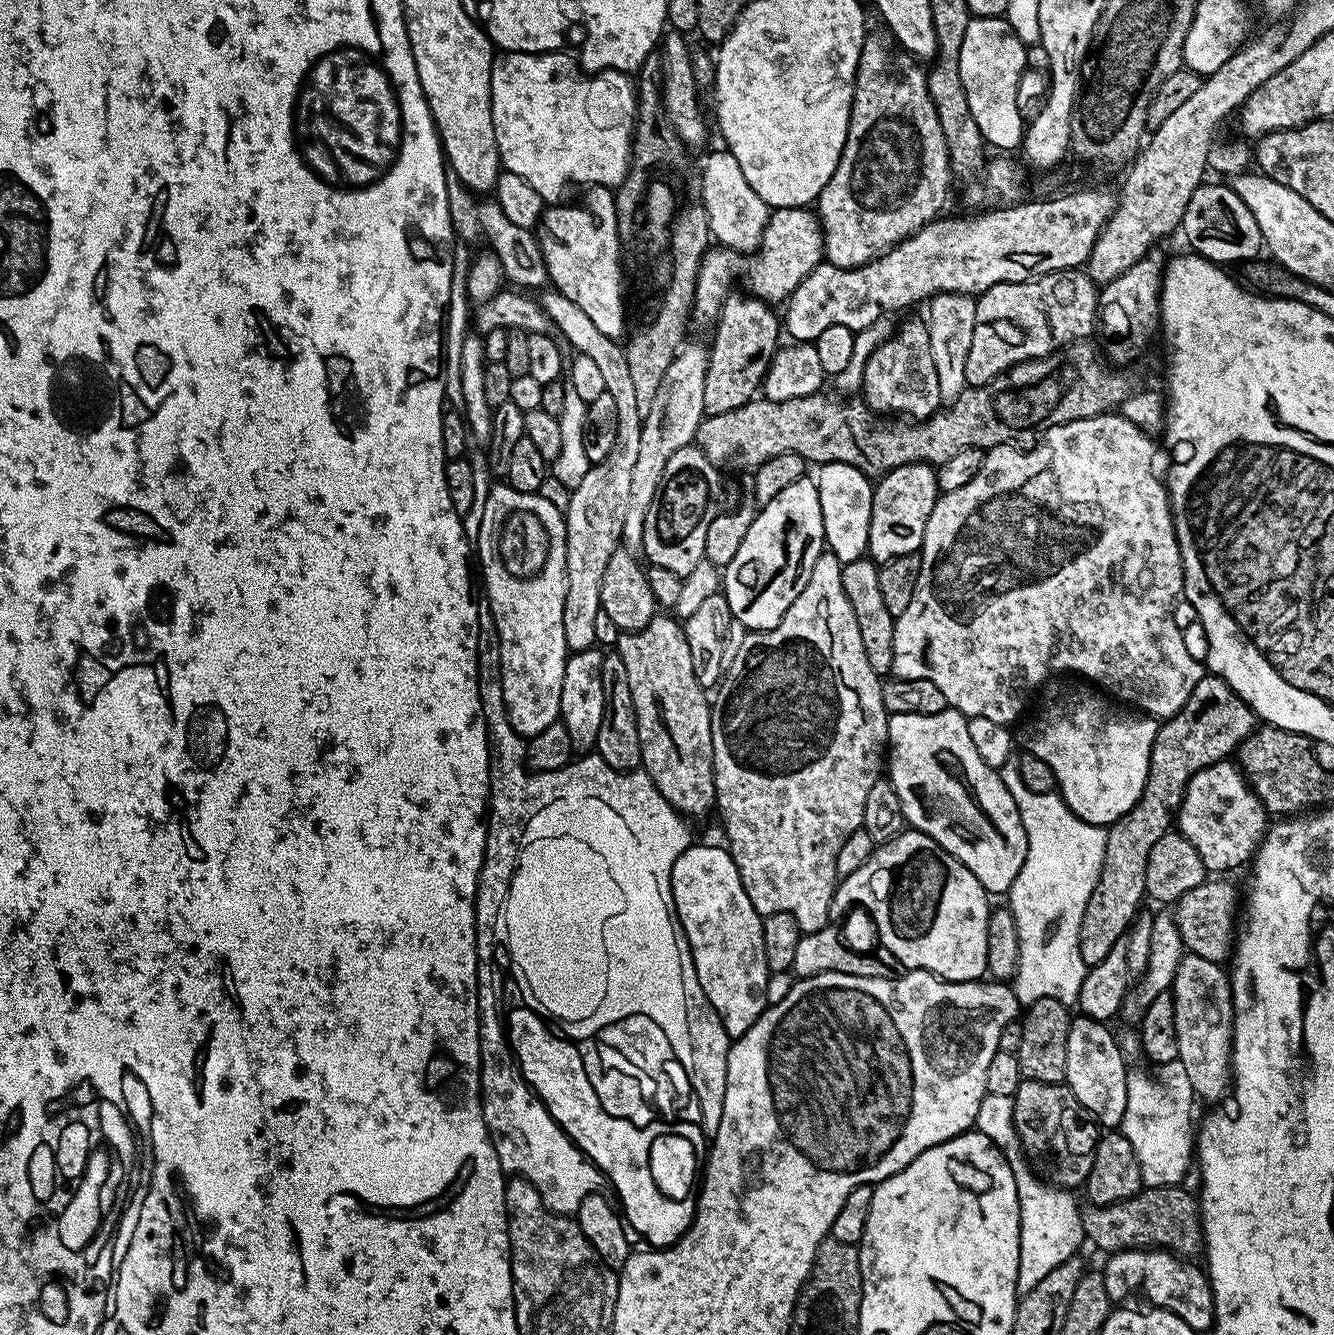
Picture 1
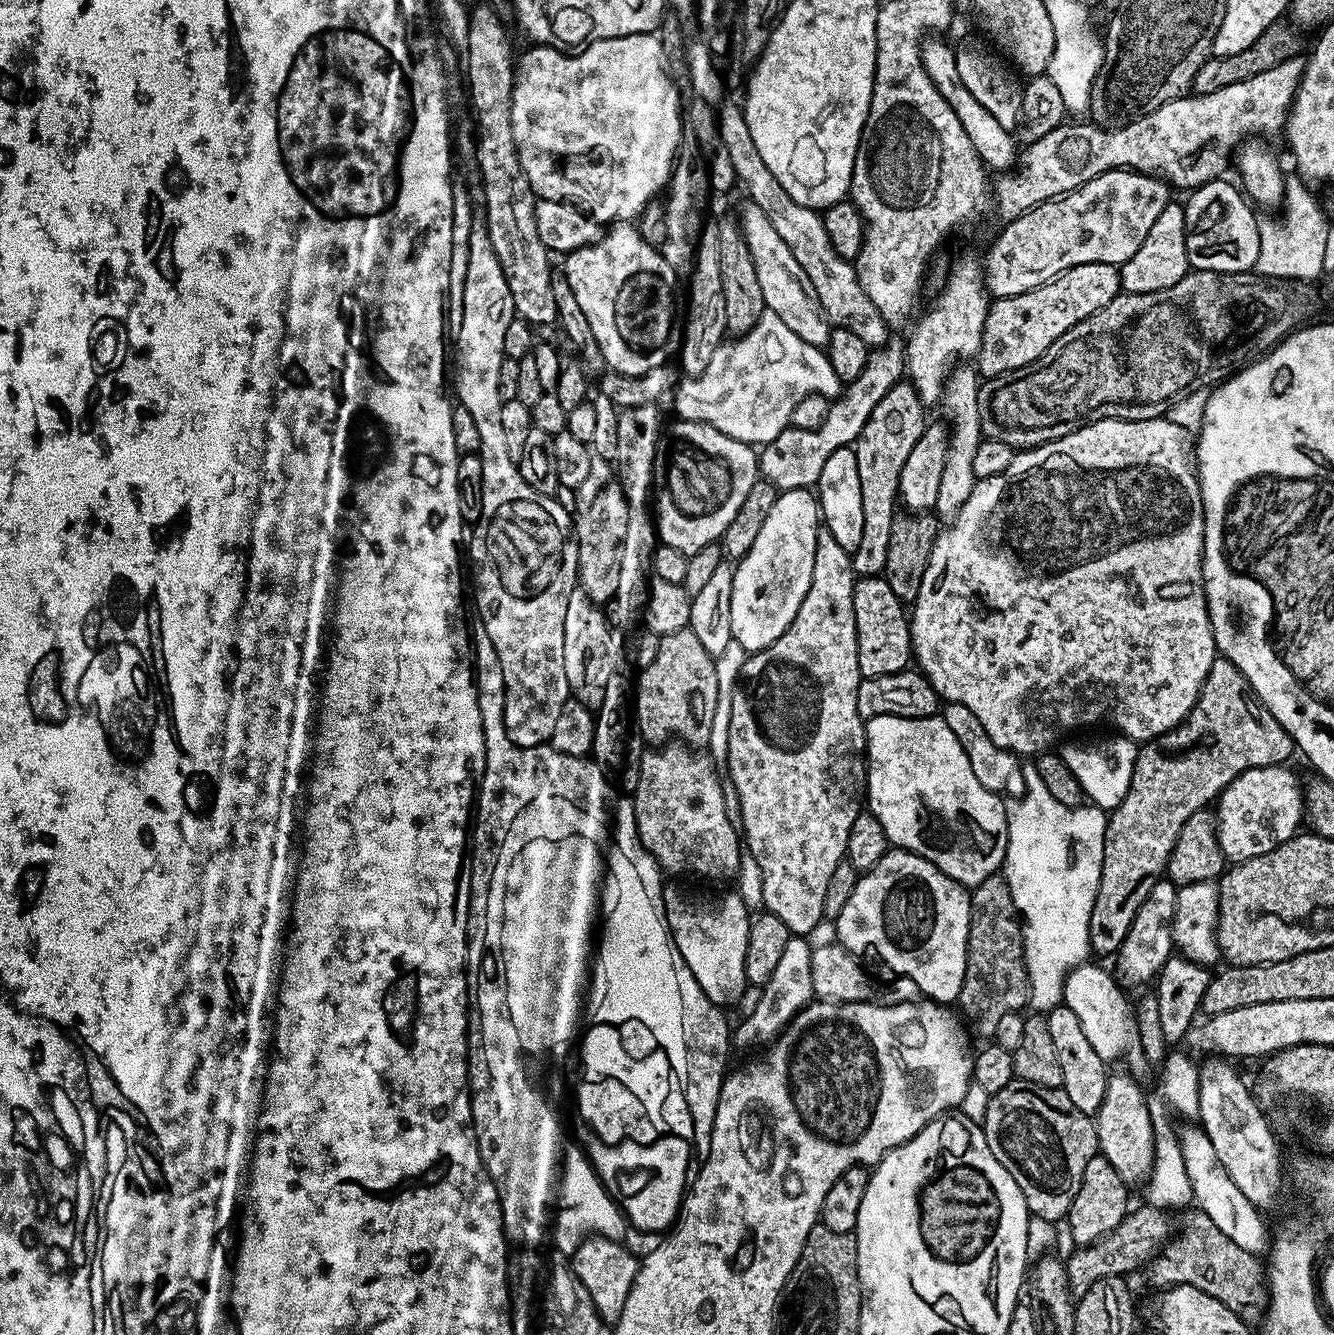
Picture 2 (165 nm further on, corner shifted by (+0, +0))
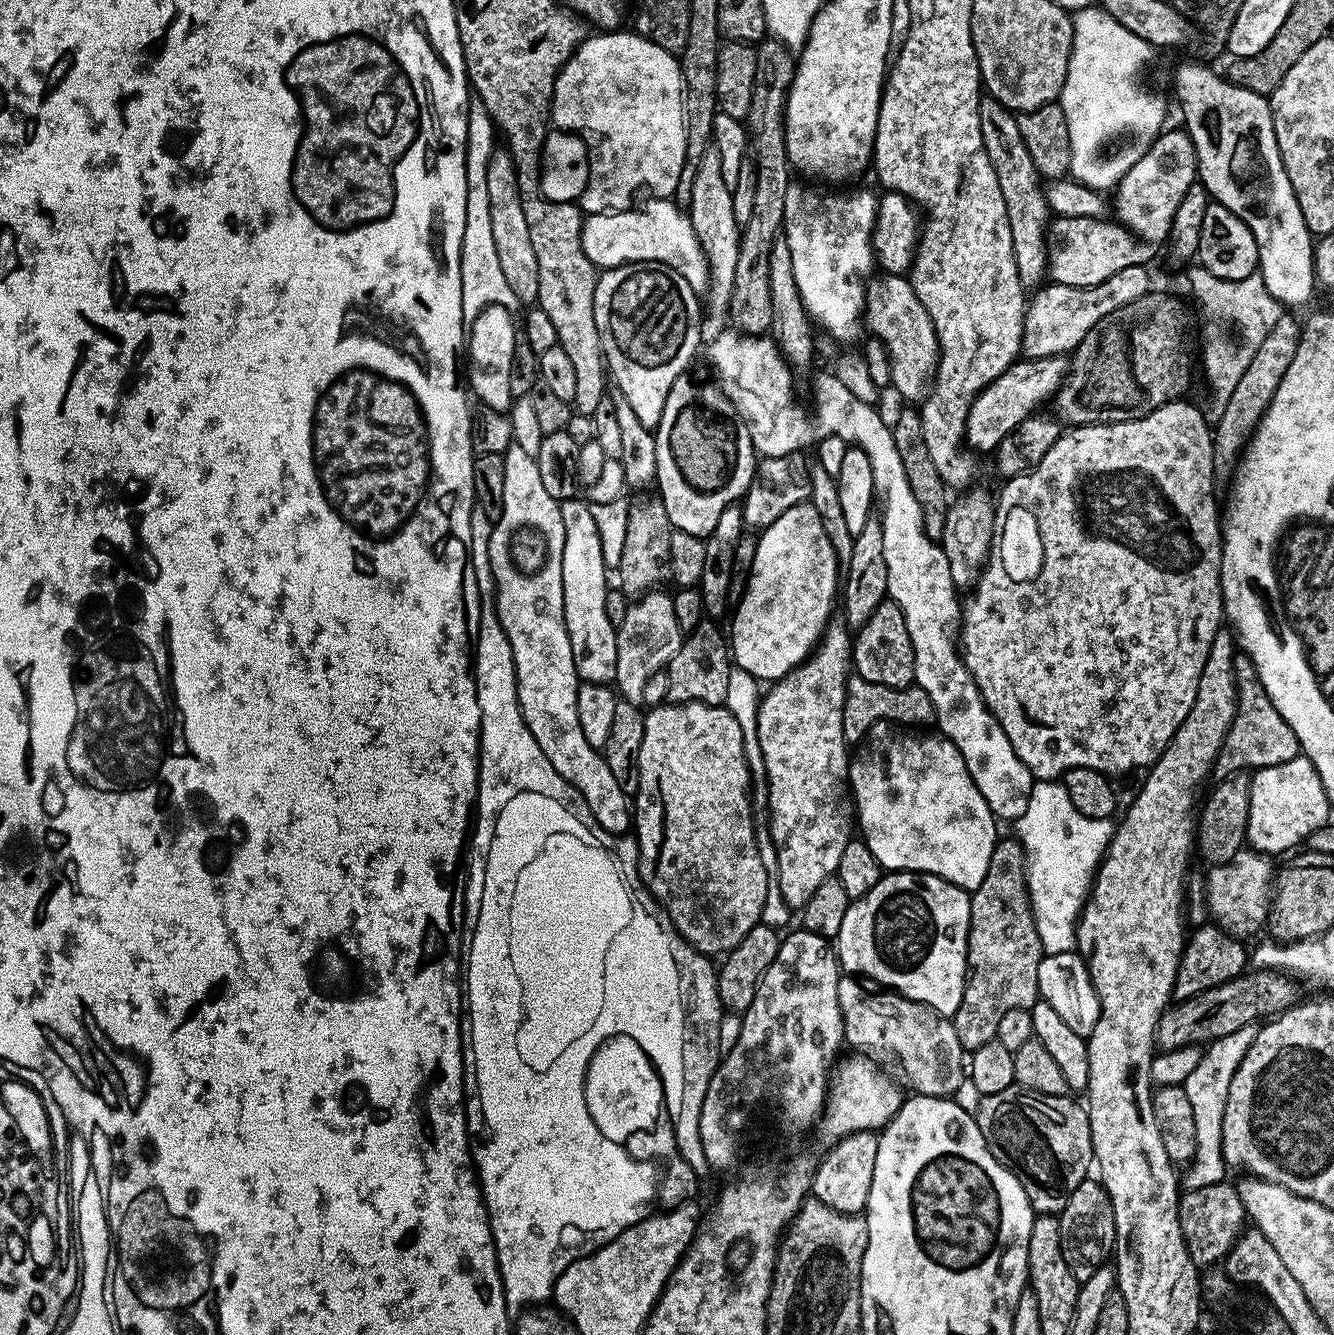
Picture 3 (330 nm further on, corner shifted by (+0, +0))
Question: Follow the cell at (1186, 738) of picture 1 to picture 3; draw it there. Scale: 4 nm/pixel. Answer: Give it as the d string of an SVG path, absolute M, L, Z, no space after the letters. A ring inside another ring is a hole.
M1237 654L1234 658L1234 670L1236 671L1236 713L1234 722L1222 742L1220 752L1216 755L1214 765L1215 775L1220 778L1235 772L1278 766L1301 755L1300 743L1294 730L1290 730L1282 714L1278 714L1278 710L1270 702L1258 678L1258 670L1254 662L1249 656Z

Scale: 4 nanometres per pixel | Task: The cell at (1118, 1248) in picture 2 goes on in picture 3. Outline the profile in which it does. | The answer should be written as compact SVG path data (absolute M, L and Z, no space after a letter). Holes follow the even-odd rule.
M1222 1179L1210 1186L1188 1188L1181 1195L1178 1218L1182 1226L1182 1238L1186 1242L1190 1258L1198 1266L1219 1265L1236 1245L1236 1239L1245 1227L1246 1213L1242 1206L1242 1198L1238 1194L1236 1184L1228 1183L1227 1179Z

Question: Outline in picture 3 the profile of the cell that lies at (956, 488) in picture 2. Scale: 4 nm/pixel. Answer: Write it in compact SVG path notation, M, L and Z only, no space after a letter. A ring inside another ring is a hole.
M972 486L951 501L945 518L945 529L938 541L950 562L950 578L954 578L957 589L971 589L980 579L980 573L988 562L988 551L992 548L992 535L996 518L996 505L993 497L988 497L984 488Z

